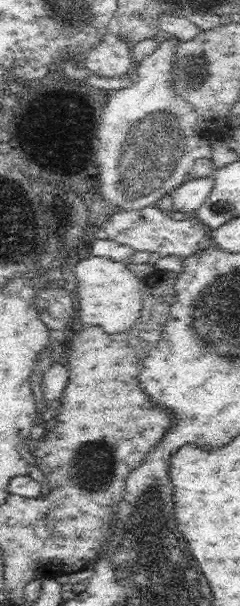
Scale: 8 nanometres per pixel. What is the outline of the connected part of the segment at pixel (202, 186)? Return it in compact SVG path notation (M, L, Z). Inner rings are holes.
M214 177L189 178L175 188L171 194L173 210L181 212L197 211L210 196L214 186Z

